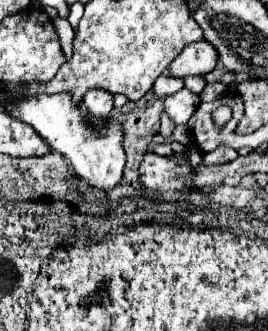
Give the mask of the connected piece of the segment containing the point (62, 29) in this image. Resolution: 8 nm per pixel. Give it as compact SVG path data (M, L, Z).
M56 17L56 19L54 19L54 27L56 27L56 33L58 33L58 37L60 37L60 43L62 43L64 51L68 51L68 55L70 55L70 49L72 49L70 45L72 45L72 39L74 39L74 31L72 31L70 23L68 23L66 19Z

